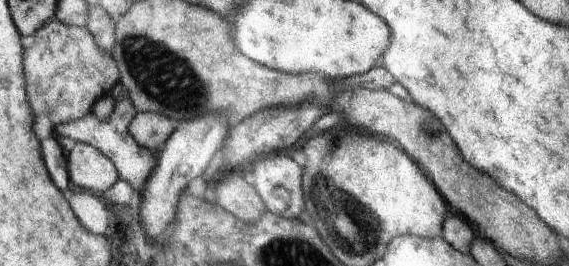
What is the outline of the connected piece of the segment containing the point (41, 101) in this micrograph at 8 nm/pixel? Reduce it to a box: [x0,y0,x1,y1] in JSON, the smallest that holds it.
[25,17,119,127]

